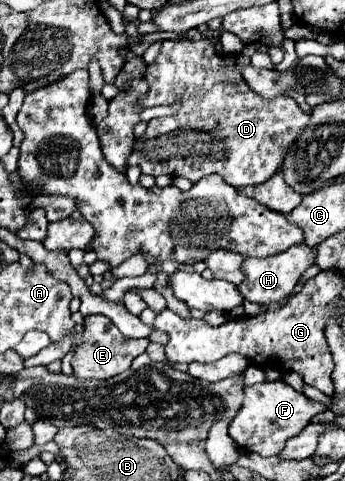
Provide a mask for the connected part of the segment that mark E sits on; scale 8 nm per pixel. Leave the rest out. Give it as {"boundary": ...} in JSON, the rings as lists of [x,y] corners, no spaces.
{"boundary":[[[91,315],[85,319],[83,343],[75,349],[73,355],[73,375],[77,379],[109,379],[131,367],[131,361],[141,355],[149,345],[149,339],[129,339],[119,333],[111,319],[103,315]]]}

